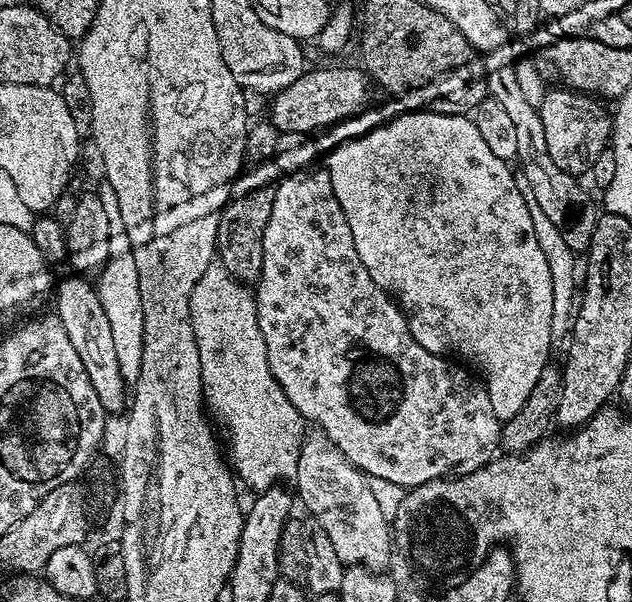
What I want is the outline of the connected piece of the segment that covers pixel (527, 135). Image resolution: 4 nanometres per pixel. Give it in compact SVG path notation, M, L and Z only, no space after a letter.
M504 84L504 94L490 94L490 96L498 100L514 123L514 130L517 133L516 164L518 168L520 166L521 175L530 183L530 198L539 215L556 227L564 243L573 253L585 253L600 215L598 206L596 210L591 196L579 183L580 180L575 175L558 168L558 164L551 159L539 109L530 105L520 90L506 84Z

